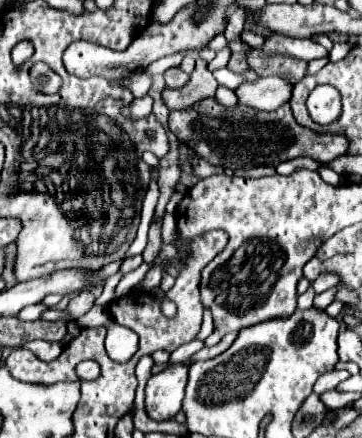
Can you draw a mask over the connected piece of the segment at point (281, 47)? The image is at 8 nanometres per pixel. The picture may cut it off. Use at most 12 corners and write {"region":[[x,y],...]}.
{"region":[[277,32],[265,36],[261,50],[305,62],[327,56],[311,38]]}

